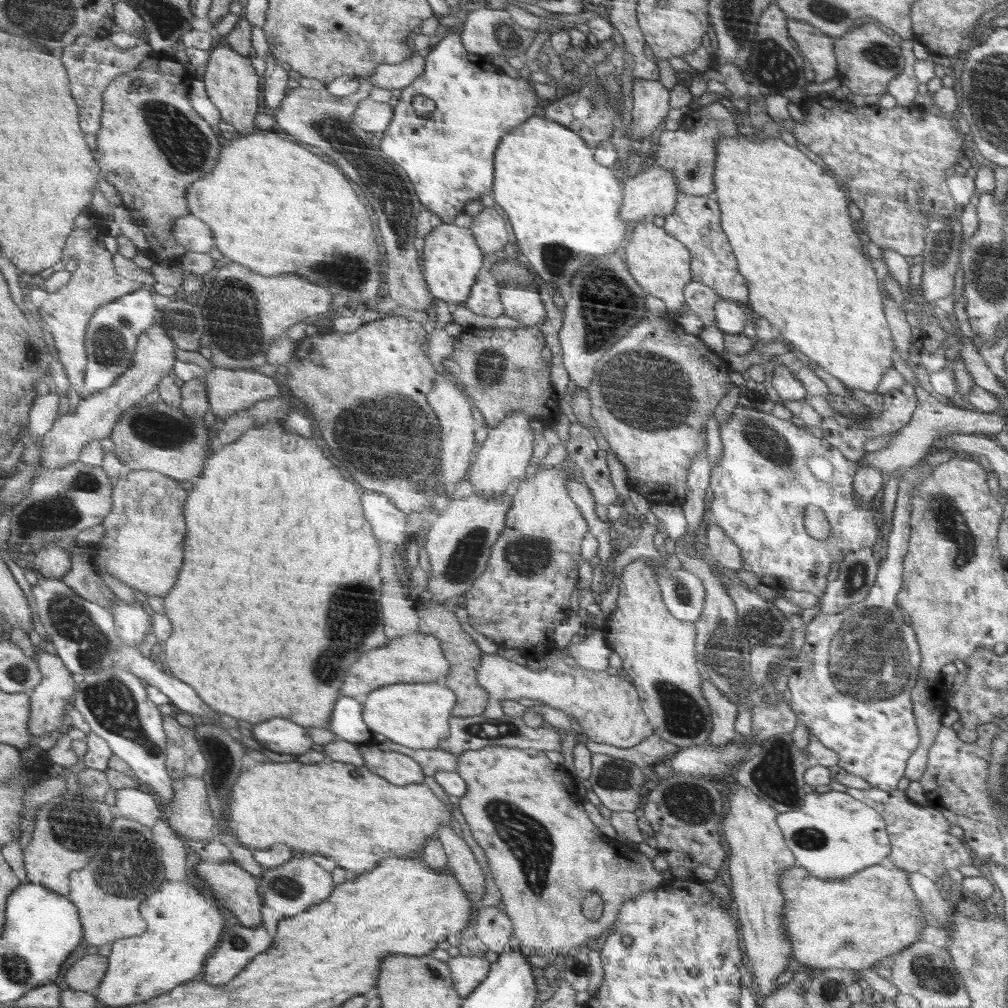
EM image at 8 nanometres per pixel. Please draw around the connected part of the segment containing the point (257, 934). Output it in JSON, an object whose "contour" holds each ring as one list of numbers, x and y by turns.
{"contour":[[265,925,247,927,234,926,223,936,224,944,213,954,206,968,206,982,222,986,232,982,238,974,242,974,252,958,263,955,270,949,272,938]]}

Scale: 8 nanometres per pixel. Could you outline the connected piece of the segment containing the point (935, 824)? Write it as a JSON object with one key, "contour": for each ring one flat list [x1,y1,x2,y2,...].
{"contour":[[846,783,846,793,855,797,856,800,863,801,864,804,871,805,874,811,883,818,891,847,888,860,896,868,922,873,922,876,930,878,936,885,944,873,947,873,946,870,973,864,972,850,965,846,962,838,949,834,952,825,938,812,938,809,929,805,923,807,912,802,906,793,899,789,885,791,871,787,861,790]]}

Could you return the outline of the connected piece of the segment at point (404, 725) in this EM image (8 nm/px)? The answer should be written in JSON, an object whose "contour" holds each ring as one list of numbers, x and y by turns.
{"contour":[[442,682,430,684,390,684,384,688,377,688,361,698,363,703,362,718,368,728,375,733,380,733,408,748,438,748,439,742,445,739,450,732,451,712,458,702,455,692]]}

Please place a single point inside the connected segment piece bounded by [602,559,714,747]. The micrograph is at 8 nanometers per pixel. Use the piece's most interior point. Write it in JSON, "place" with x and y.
{"place":[657,650]}

